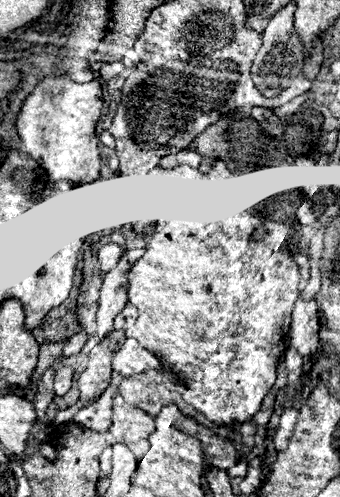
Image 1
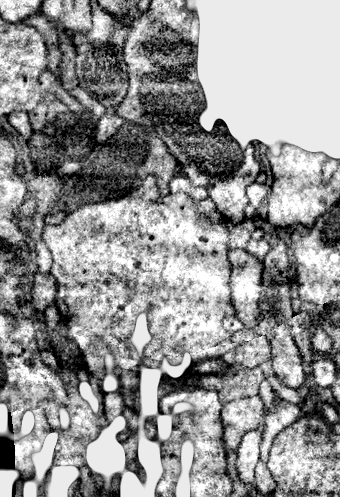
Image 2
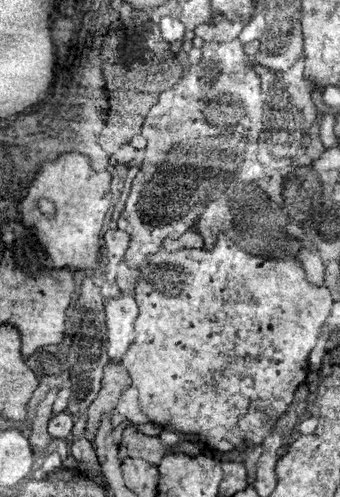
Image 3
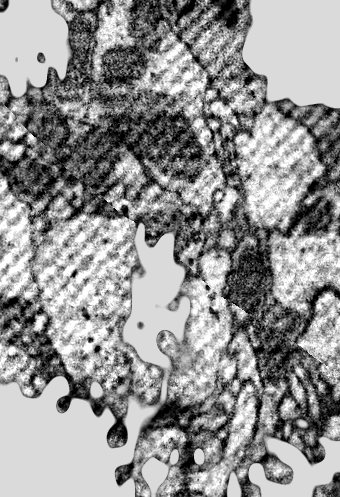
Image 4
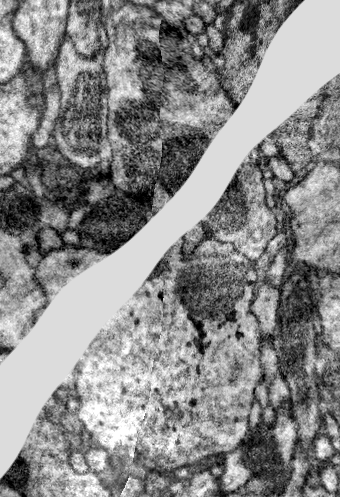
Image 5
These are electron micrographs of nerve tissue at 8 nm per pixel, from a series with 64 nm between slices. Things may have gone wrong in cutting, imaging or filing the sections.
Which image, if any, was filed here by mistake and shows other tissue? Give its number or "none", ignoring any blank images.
none

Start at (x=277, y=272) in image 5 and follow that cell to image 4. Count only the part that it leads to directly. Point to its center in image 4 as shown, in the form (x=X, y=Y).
(x=226, y=241)

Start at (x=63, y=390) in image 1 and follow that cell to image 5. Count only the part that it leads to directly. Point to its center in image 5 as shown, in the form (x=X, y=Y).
(x=323, y=448)

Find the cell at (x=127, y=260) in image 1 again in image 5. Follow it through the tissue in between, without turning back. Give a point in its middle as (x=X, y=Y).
(x=266, y=307)

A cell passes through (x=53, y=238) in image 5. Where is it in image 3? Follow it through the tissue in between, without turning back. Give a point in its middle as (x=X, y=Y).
(x=315, y=273)

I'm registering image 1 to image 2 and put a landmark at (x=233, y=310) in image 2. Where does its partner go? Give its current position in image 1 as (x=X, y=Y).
(x=124, y=306)

